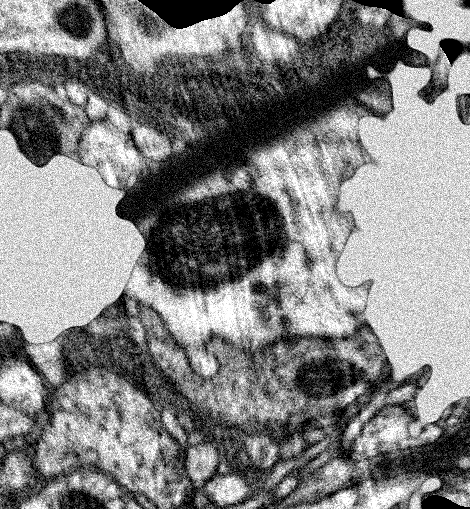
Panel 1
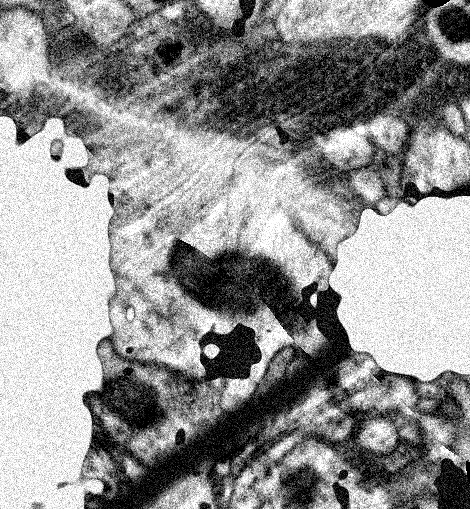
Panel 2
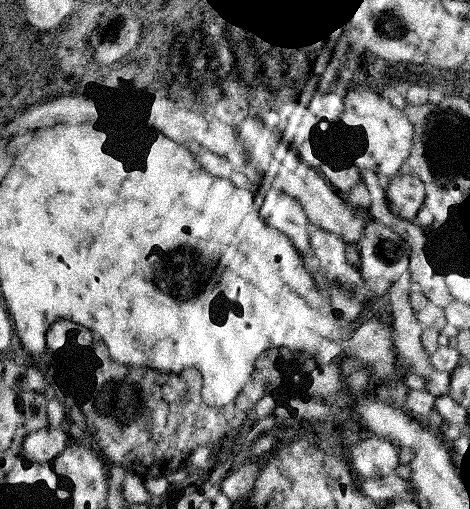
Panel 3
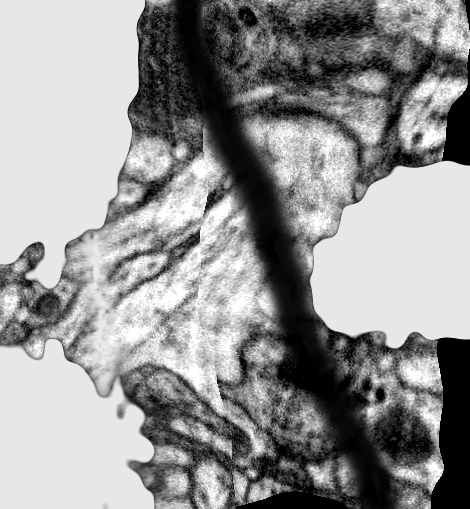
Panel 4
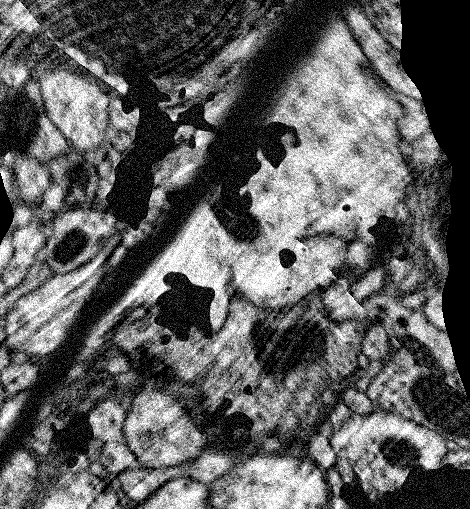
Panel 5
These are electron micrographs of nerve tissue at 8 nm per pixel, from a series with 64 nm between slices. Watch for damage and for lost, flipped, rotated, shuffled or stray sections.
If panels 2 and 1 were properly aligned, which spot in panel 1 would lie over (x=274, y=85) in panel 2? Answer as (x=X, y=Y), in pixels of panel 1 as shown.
(x=256, y=92)

